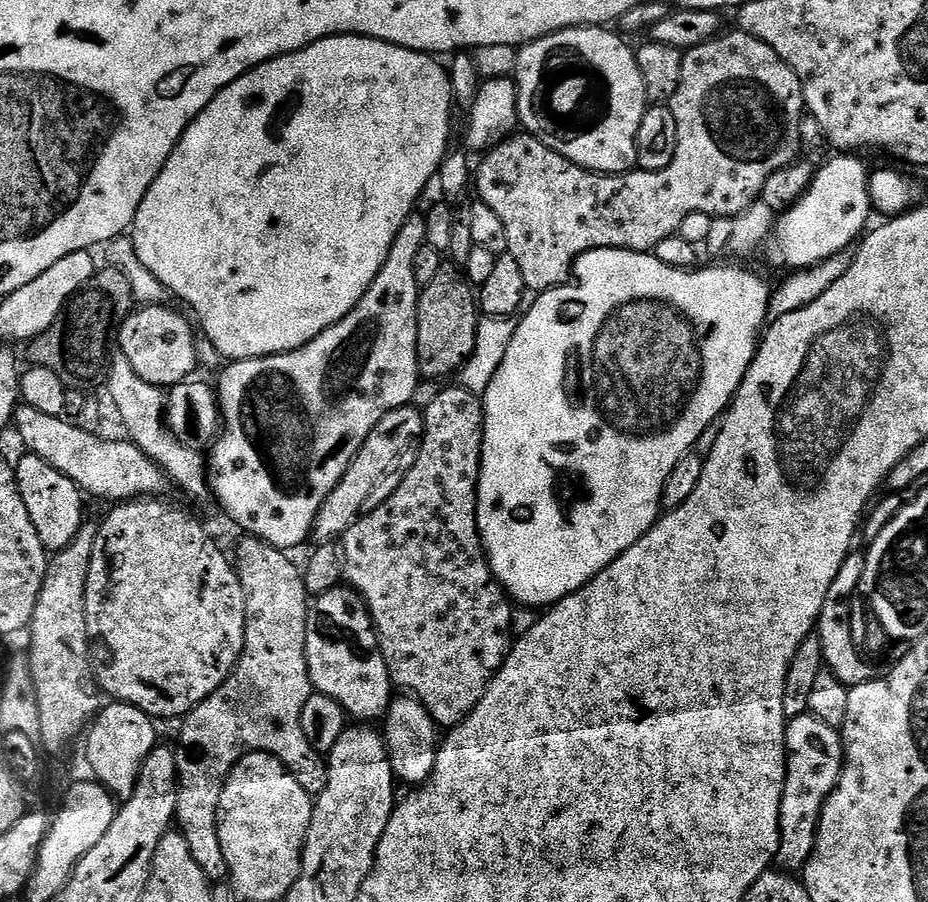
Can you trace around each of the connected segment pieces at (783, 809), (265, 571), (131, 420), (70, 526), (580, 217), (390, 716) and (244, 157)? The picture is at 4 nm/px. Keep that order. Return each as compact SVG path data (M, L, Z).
M811 714L793 716L786 730L788 769L782 790L780 807L780 841L774 861L779 871L789 874L803 873L816 845L822 810L836 789L838 778L844 769L844 737L841 729L826 726Z
M244 534L241 537L236 544L234 567L244 591L246 606L244 649L236 669L226 678L226 682L222 682L210 698L183 717L181 724L184 725L180 728L178 743L180 793L174 824L186 838L194 860L202 866L202 874L206 874L209 882L228 880L226 854L222 854L222 842L218 838L220 799L234 766L247 752L266 750L271 756L279 758L296 775L302 790L309 792L313 798L320 796L328 785L328 761L318 750L314 750L314 746L310 746L310 738L306 738L302 730L302 706L306 706L306 698L310 698L314 691L306 662L310 597L304 585L304 573L301 565L296 565L285 549L270 546L256 536Z
M113 351L112 362L106 377L106 390L112 393L128 430L129 441L139 446L151 460L159 465L165 475L183 490L202 500L210 494L208 464L199 449L181 443L166 423L167 397L165 391L144 382L135 373L126 354Z
M24 454L20 461L15 461L14 467L22 502L26 502L30 522L34 522L34 530L38 530L38 538L42 538L42 546L49 554L66 550L74 542L80 528L86 523L85 493L80 491L80 487L69 476L54 470L50 462L37 456Z
M725 31L702 46L684 53L682 82L672 95L670 107L678 126L678 150L666 170L623 174L589 172L550 150L538 138L513 134L483 157L474 172L479 199L506 226L508 255L518 262L529 293L539 294L569 283L576 260L595 248L624 248L628 252L651 253L662 238L677 235L682 220L690 214L710 217L737 216L759 200L766 178L801 155L800 123L806 120L804 95L798 74L766 42L750 34Z
M400 694L393 699L388 712L382 717L382 735L388 747L388 757L392 763L392 773L401 785L419 786L425 784L436 771L436 759L440 753L441 737L436 737L436 719L426 710L426 706L411 694Z
M328 36L326 39L314 42L302 50L291 52L285 56L276 56L272 60L262 62L258 67L250 69L246 74L242 74L242 78L230 82L230 86L223 88L212 99L210 106L206 106L206 110L202 110L202 114L198 114L188 123L188 128L182 134L178 146L174 146L170 158L166 158L158 178L154 178L150 190L146 190L146 198L142 198L142 206L138 206L136 222L130 229L130 235L136 246L138 258L146 266L146 270L150 270L150 274L154 274L154 278L158 278L158 282L162 282L162 286L171 295L173 292L178 299L185 300L192 307L193 313L191 312L191 315L195 317L198 324L198 319L200 319L200 324L204 327L204 332L208 335L209 342L222 355L229 356L227 358L229 361L254 360L257 356L278 356L281 352L293 352L296 348L306 346L311 340L318 338L326 329L334 326L342 318L346 318L350 314L350 310L354 310L354 306L358 306L358 302L362 302L366 290L370 290L374 278L378 278L378 270L382 270L382 266L390 254L390 246L394 246L394 238L398 238L398 230L402 230L402 226L417 211L416 203L419 202L420 195L427 190L428 183L431 180L433 183L437 179L440 164L450 151L448 139L452 136L452 108L454 109L452 83L448 77L447 67L443 63L440 65L436 60L439 59L427 52L415 52L409 48L394 46L390 42L382 42L374 38L366 38L365 36Z

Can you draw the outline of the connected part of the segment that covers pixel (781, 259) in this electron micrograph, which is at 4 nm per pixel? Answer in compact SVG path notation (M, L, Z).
M856 154L833 157L817 167L808 193L793 208L779 213L766 248L768 260L774 267L801 270L821 265L832 256L847 253L865 235L868 219L874 216L868 193L870 168Z

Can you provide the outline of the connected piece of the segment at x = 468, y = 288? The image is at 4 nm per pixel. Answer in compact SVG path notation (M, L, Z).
M441 263L438 274L430 286L421 288L418 302L418 366L424 380L444 382L447 376L455 377L474 354L478 342L478 326L482 313L473 285L468 283L461 265Z

